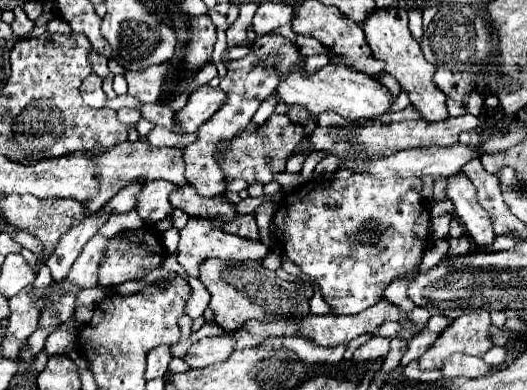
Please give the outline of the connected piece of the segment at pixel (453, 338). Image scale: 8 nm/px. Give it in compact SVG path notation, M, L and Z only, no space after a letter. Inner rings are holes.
M486 311L456 319L420 357L420 369L438 369L438 365L442 365L450 353L482 357L488 349L492 349L492 339L488 337L490 327L492 321Z

